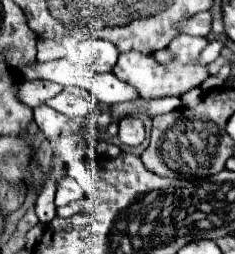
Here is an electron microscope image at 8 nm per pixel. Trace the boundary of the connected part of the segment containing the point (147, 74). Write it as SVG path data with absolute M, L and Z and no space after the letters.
M182 34L180 38L176 38L176 40L172 40L172 42L168 44L168 50L170 50L170 54L172 54L172 58L174 58L170 64L160 64L160 62L154 58L154 54L142 54L142 52L130 50L130 52L118 56L118 62L116 62L116 66L114 66L112 72L114 72L122 82L134 86L134 88L140 92L142 98L182 96L182 94L188 92L190 88L200 86L200 84L210 76L208 66L196 62L198 56L200 56L200 52L202 52L206 46L208 46L208 38L194 38L194 36Z

